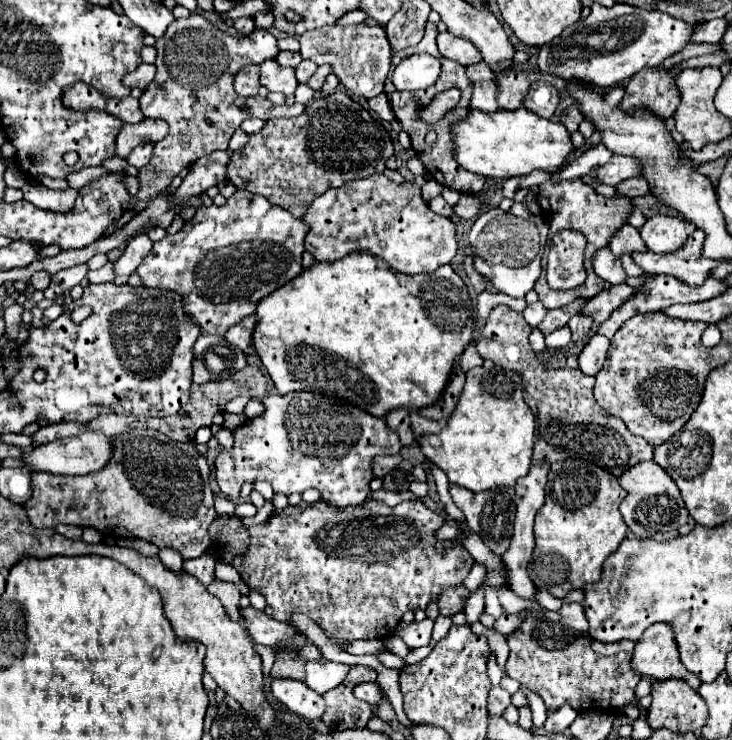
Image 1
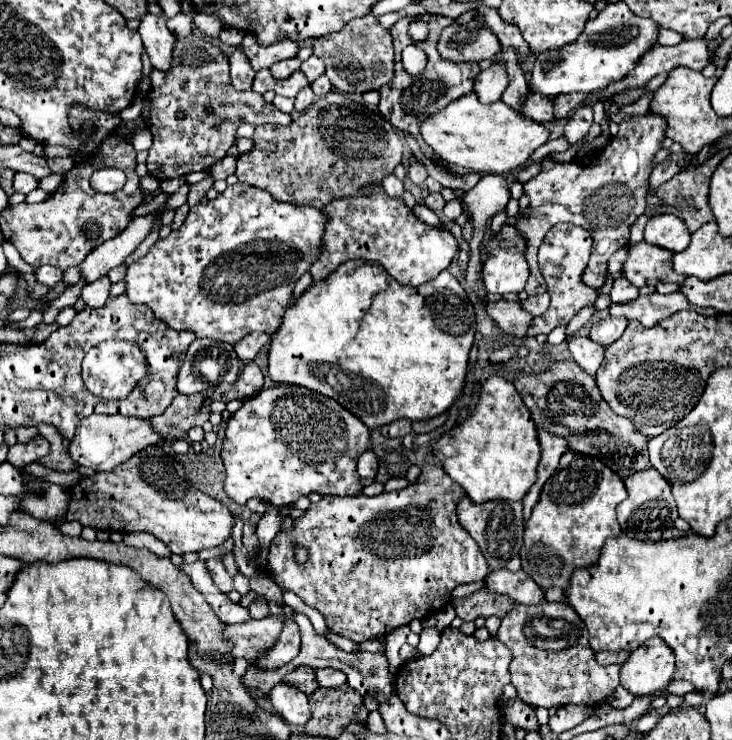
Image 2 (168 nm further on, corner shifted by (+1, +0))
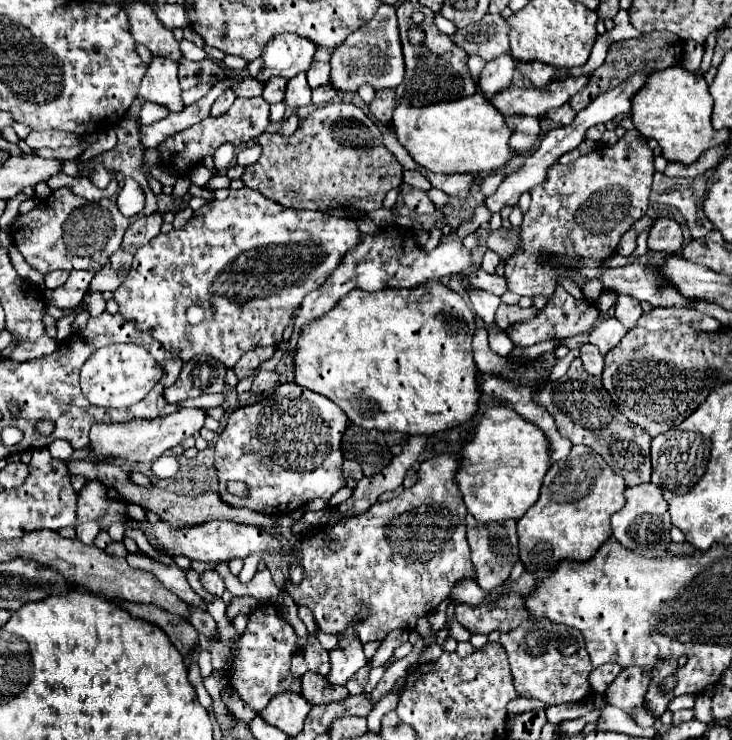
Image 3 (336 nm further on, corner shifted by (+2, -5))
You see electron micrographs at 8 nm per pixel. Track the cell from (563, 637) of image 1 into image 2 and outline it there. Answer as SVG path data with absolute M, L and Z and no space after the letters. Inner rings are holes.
M541 602L537 606L517 606L509 612L499 626L497 638L511 650L513 662L509 666L511 684L517 688L519 698L529 706L565 706L565 704L585 704L595 706L605 702L613 690L619 686L619 668L621 666L599 666L595 652L589 648L589 642L575 634L575 628L585 628L583 620L569 608L565 602Z

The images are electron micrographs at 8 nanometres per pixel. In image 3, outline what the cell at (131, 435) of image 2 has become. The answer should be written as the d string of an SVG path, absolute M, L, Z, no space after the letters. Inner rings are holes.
M180 409L178 413L156 419L132 419L128 423L94 423L90 429L90 453L96 459L130 459L156 461L168 449L180 445L182 439L192 437L202 429L206 413L202 409Z

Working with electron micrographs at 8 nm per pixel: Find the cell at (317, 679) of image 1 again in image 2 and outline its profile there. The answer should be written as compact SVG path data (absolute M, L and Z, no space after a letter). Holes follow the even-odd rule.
M321 668L321 670L315 670L315 676L317 676L317 682L325 688L335 688L335 686L343 686L345 684L345 674L341 670L335 670L335 668Z

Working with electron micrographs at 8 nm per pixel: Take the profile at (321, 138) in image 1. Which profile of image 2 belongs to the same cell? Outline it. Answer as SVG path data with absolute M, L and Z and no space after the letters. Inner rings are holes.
M329 92L329 96L319 96L299 118L289 126L263 124L255 128L253 150L241 154L237 160L235 176L241 182L253 184L255 188L267 190L279 202L291 202L297 206L325 208L333 200L345 200L359 196L367 186L381 186L383 178L393 174L395 166L403 158L403 142L397 130L385 120L377 106L357 104L345 94Z

